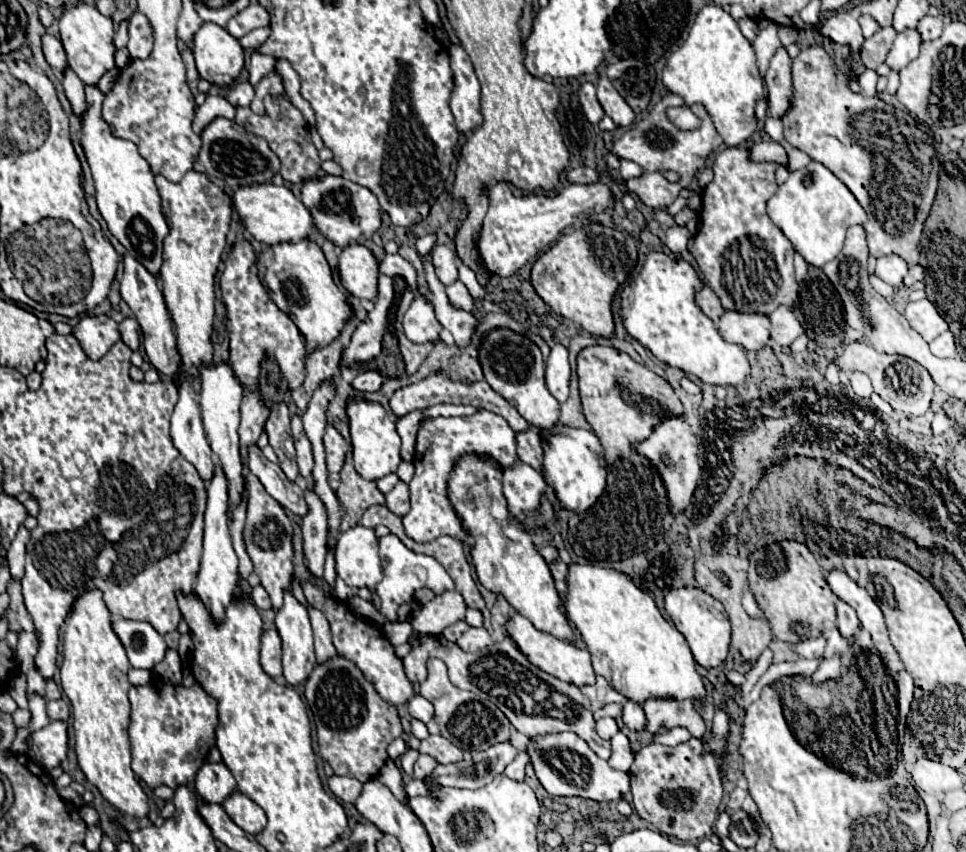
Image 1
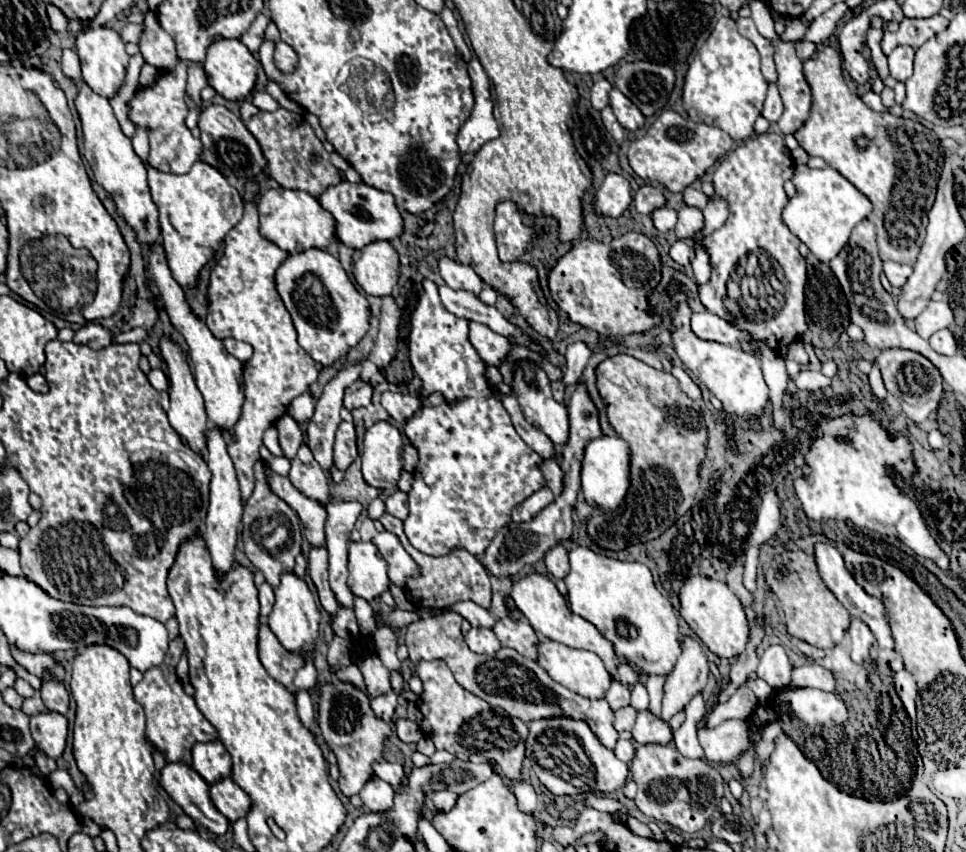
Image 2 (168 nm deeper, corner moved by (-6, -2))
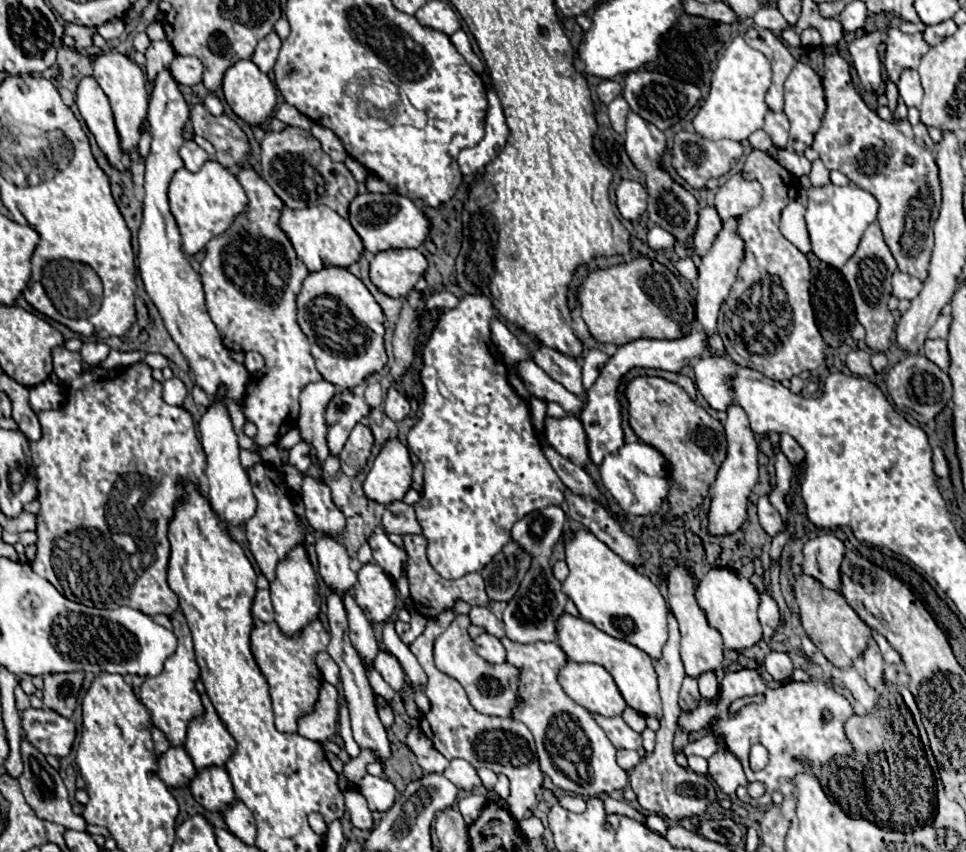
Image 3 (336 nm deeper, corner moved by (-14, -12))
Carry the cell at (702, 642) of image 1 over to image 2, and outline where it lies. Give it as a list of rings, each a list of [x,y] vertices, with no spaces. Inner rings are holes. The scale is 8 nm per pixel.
[[[690,577],[680,593],[680,617],[692,627],[692,631],[698,635],[698,639],[708,647],[710,653],[718,655],[720,659],[732,659],[744,653],[746,643],[748,643],[748,621],[742,603],[736,599],[736,595],[722,583],[710,577]]]

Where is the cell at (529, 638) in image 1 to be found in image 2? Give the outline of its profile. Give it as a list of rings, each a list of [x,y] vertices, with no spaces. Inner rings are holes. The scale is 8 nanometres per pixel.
[[[542,637],[540,643],[538,643],[538,665],[542,669],[546,669],[546,673],[556,683],[568,687],[574,693],[590,697],[590,699],[602,699],[606,695],[610,683],[612,683],[610,673],[606,671],[604,663],[600,661],[600,657],[596,653],[584,651],[584,649],[572,649],[572,647],[566,647],[566,645],[558,643],[558,641],[546,639],[546,637]]]

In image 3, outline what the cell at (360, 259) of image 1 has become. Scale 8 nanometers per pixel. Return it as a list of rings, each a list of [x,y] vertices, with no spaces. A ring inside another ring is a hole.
[[[388,249],[370,261],[372,283],[390,297],[404,297],[428,267],[418,249]]]

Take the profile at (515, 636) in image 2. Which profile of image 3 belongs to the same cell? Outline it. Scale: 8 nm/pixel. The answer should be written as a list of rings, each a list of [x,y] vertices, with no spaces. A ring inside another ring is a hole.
[[[502,637],[506,647],[506,661],[518,667],[518,705],[512,709],[512,719],[524,723],[534,739],[542,771],[554,781],[556,787],[582,795],[610,795],[628,785],[626,771],[616,763],[616,749],[606,737],[604,729],[592,719],[584,707],[574,703],[558,685],[556,677],[560,667],[568,661],[566,653],[556,643],[514,643]]]

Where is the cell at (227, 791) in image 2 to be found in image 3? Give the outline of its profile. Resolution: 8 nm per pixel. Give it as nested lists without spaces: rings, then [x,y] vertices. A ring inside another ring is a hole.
[[[206,767],[196,771],[188,789],[192,797],[208,811],[222,811],[236,801],[230,777],[224,767]]]

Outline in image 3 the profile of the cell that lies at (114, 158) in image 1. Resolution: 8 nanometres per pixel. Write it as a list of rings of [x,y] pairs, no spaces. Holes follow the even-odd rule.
[[[84,77],[76,89],[76,103],[82,113],[82,119],[86,121],[88,129],[96,137],[98,147],[108,157],[110,165],[116,169],[124,169],[124,159],[120,151],[118,131],[114,125],[110,101],[106,93],[100,89],[94,77]]]

